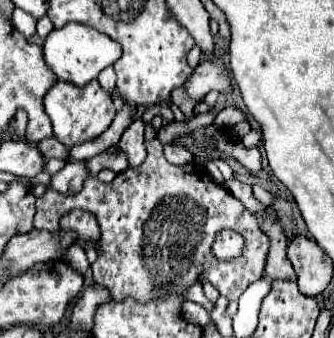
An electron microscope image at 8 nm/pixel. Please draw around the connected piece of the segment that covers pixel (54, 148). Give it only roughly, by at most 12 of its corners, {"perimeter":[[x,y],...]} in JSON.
{"perimeter":[[54,137],[40,141],[46,159],[68,159],[68,149]]}

